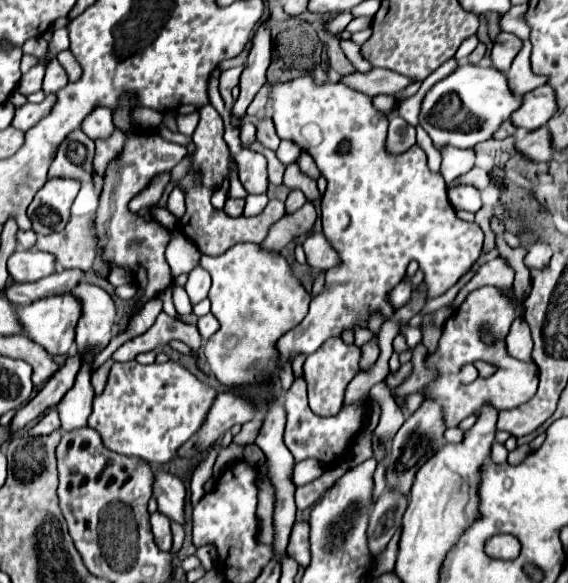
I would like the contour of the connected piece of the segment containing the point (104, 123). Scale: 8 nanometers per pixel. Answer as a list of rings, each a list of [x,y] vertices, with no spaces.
[[[94,108],[86,120],[82,120],[80,130],[90,136],[92,140],[96,138],[108,138],[114,132],[112,124],[112,110],[110,108]]]

